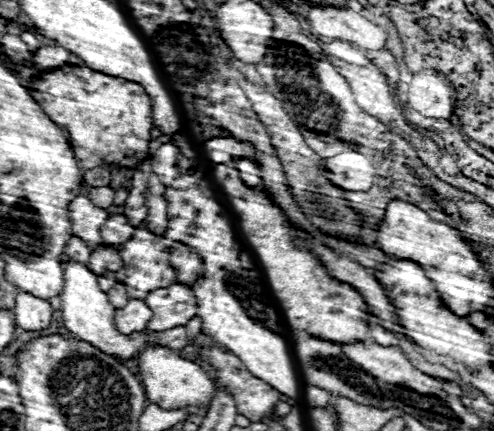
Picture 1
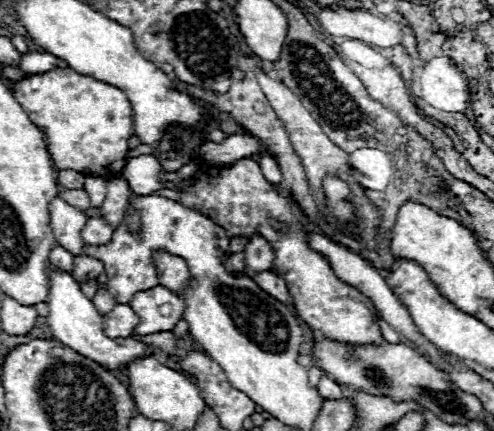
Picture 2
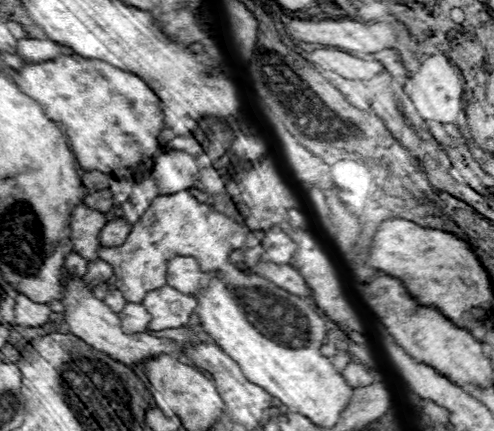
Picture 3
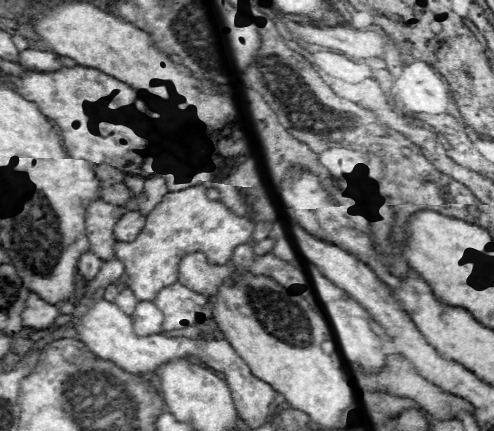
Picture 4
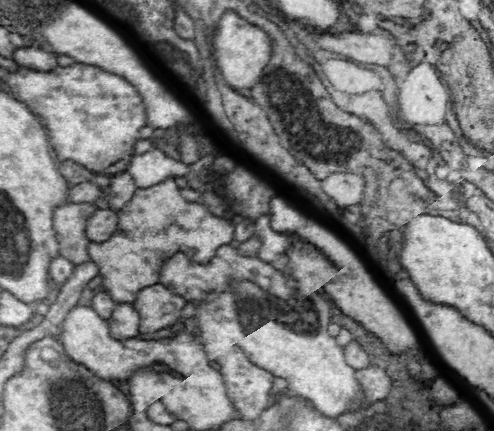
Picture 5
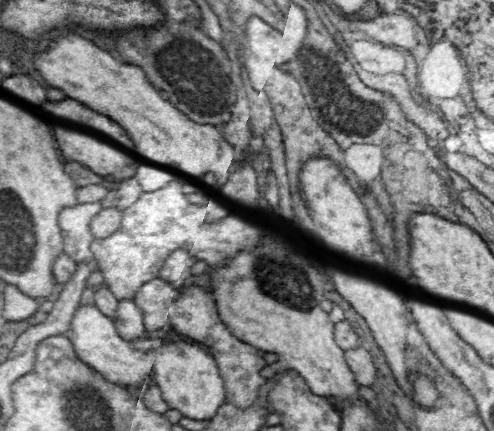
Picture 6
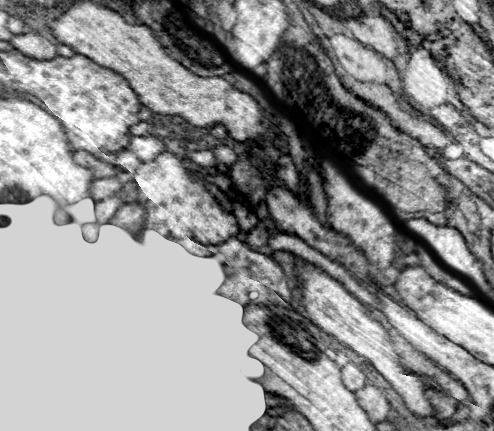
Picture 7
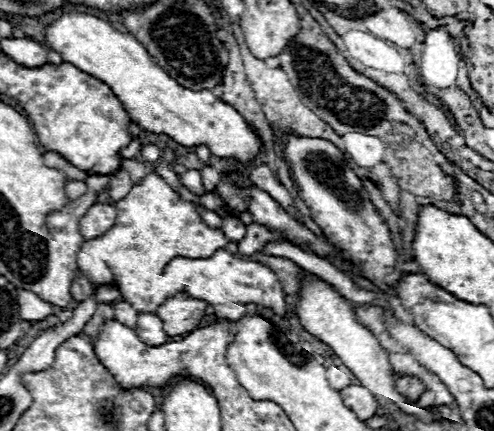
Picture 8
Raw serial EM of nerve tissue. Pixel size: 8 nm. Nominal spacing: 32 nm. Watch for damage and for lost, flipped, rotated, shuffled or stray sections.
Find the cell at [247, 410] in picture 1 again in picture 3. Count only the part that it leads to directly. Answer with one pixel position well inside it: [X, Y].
[246, 402]

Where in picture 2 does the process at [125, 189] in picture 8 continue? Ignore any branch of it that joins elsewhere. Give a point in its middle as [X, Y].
[113, 208]

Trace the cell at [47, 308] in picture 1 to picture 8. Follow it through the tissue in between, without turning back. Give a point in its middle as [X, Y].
[33, 309]

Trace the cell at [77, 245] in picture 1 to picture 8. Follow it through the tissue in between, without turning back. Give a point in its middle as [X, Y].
[82, 287]

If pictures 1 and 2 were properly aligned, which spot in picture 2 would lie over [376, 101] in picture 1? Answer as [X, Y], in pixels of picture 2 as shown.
[390, 97]

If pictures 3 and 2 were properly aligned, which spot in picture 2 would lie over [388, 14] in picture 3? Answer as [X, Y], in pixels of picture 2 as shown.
[398, 11]

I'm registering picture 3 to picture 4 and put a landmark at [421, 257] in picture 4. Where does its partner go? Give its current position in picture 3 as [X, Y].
[393, 261]

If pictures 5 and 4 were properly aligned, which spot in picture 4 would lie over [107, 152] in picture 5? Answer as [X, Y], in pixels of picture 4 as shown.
[120, 154]

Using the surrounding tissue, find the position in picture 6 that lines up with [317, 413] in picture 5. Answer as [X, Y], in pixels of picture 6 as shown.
[306, 389]

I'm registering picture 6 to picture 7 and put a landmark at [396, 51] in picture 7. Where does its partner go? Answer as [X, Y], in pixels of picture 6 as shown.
[419, 44]

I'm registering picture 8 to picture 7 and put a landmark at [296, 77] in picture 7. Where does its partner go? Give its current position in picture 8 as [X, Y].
[307, 67]

